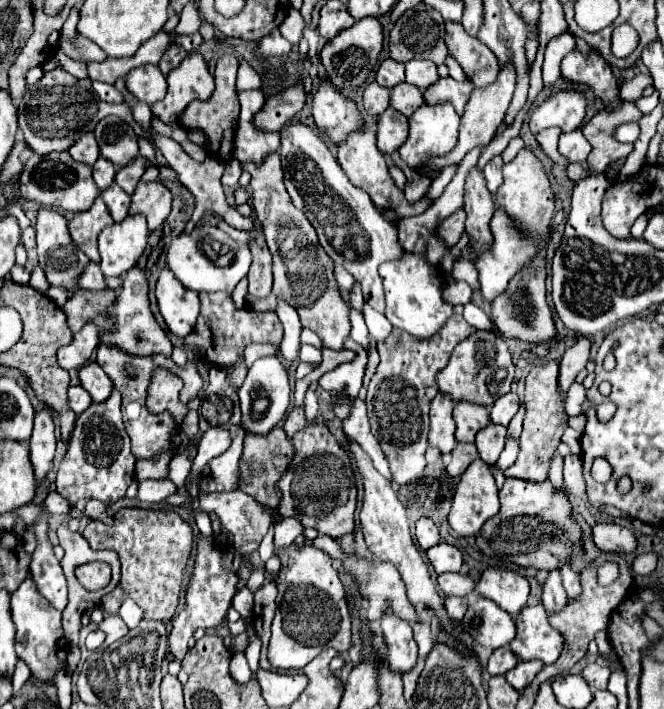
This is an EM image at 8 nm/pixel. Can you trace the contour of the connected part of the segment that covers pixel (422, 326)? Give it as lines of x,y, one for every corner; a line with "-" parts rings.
406,252
400,260
382,264
380,276
386,292
386,318
394,328
400,328
414,338
426,340
436,336
436,332
440,332
440,328
452,316
452,306
442,300
444,276
438,268
426,264
424,256

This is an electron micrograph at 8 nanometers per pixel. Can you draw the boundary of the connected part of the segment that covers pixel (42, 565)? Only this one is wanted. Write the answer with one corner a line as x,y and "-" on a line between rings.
44,512
34,526
28,526
28,530
36,532
38,546
32,554
30,562
30,576
38,588
38,592
56,608
66,608
66,578
62,574
60,560
52,552
52,544
46,538
48,532
48,514

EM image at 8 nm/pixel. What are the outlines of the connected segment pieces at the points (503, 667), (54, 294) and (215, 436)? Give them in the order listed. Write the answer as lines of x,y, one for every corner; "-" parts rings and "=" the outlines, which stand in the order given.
504,646
504,648
498,648
492,652
490,660
488,660
488,666
486,666
486,672
490,676
496,676
496,674
506,674
510,668
514,668
518,662
518,658
514,656
514,652
=
50,286
50,288
46,290
46,296
48,296
52,302
56,302
60,308
62,308
62,304
68,300
68,292
66,292
64,288
58,288
58,286
=
212,426
204,432
200,444
198,444
198,454
194,458
192,464
192,474
198,476
198,472
216,456
220,456
222,452
226,452
230,448
230,434
226,428
218,428

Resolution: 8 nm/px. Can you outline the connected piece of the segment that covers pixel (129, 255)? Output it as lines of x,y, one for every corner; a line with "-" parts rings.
128,216
120,224
106,226
98,236
100,266
104,276
122,276
136,266
148,242
144,216

